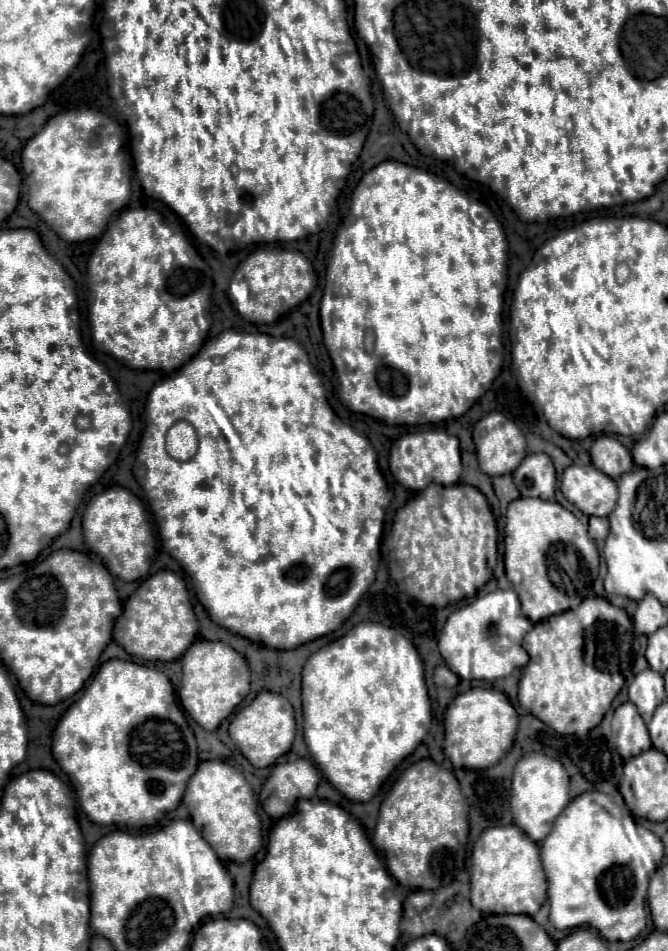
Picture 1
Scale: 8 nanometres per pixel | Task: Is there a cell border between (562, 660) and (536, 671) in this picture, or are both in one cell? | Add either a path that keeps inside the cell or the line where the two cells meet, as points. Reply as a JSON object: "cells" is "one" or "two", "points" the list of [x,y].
{"cells":"one","points":[[557,671]]}

